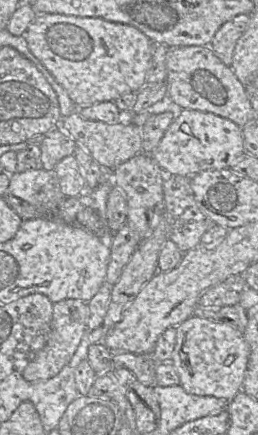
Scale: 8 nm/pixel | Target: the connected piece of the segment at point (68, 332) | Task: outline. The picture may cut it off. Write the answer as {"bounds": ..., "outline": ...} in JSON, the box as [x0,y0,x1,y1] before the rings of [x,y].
{"bounds":[22,299,88,381],"outline":[[[65,299],[53,304],[51,329],[45,346],[22,371],[26,381],[45,381],[56,376],[71,360],[82,337],[87,332],[88,302],[79,299]]]}

